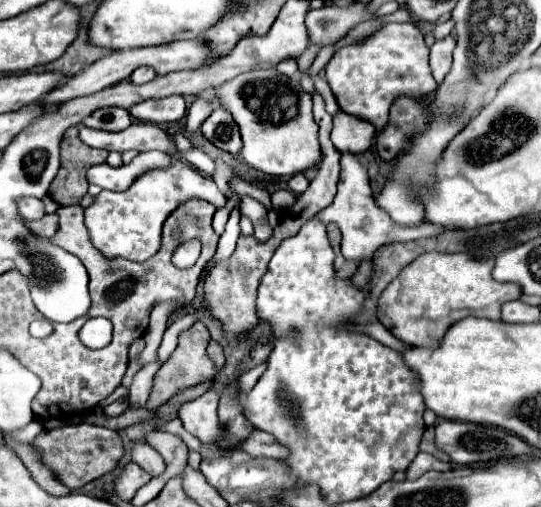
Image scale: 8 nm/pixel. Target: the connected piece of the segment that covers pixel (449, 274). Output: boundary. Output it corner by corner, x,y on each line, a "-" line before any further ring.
423,253
409,263
379,297
379,321
401,341
413,347
437,347
447,329
473,315
499,321
501,305
521,297
515,283
499,283
491,277
495,257
473,259
467,253

